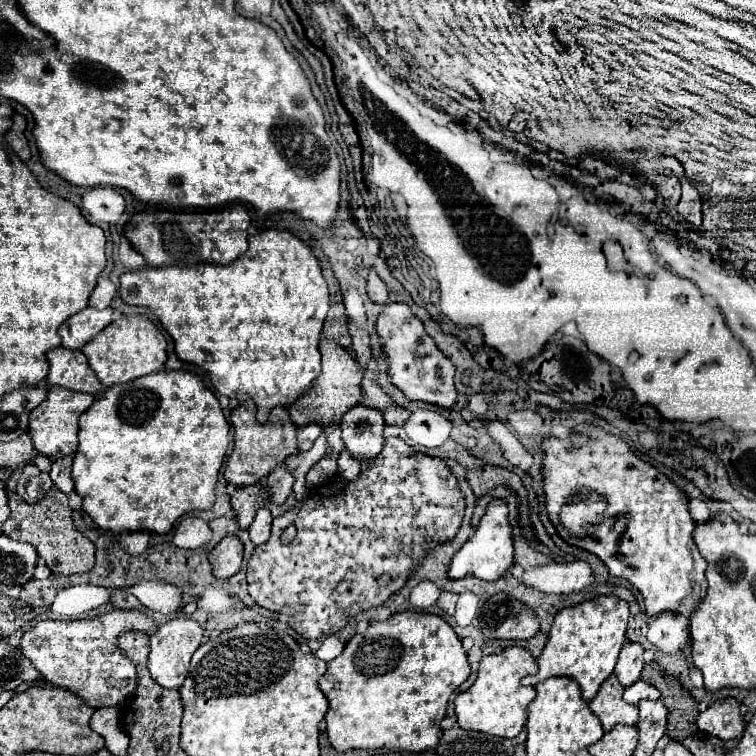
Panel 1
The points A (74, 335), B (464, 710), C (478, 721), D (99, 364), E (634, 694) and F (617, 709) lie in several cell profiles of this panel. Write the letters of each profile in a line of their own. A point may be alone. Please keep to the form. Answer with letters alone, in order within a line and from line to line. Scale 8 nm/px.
A
B C
D
E
F

